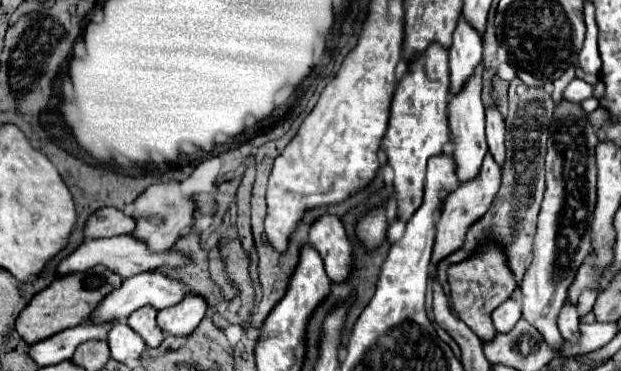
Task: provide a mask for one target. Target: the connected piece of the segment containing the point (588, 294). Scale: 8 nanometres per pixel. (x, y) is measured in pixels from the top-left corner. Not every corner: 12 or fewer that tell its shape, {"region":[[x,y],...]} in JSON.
{"region":[[585,289],[577,299],[579,317],[593,311],[595,289]]}

